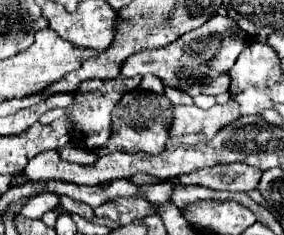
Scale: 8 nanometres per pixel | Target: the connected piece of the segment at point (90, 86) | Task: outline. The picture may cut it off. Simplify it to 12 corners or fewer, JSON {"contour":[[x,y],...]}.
{"contour":[[140,76],[84,80],[74,90],[72,144],[110,140],[112,104]]}

